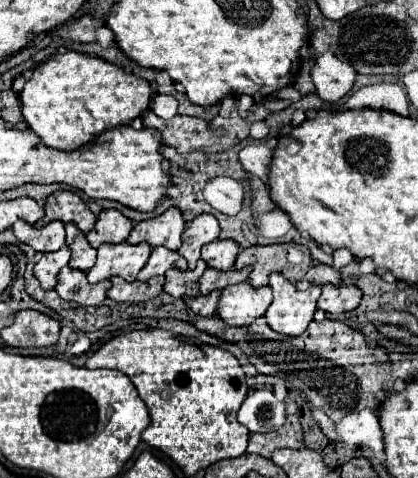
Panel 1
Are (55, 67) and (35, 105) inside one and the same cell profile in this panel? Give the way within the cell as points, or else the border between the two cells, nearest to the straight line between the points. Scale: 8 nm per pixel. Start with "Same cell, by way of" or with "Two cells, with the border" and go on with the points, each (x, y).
Same cell, by way of (40, 83)

